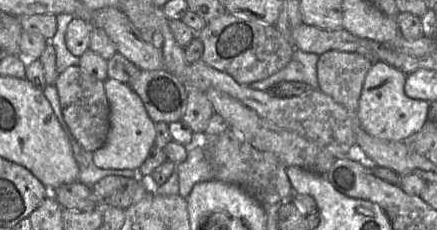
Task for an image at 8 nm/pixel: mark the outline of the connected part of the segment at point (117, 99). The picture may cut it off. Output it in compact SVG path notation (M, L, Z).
M107 79L104 87L110 105L110 130L105 145L93 152L93 161L102 169L138 170L146 160L151 147L156 144L155 122L149 117L140 96L129 85L116 79Z

